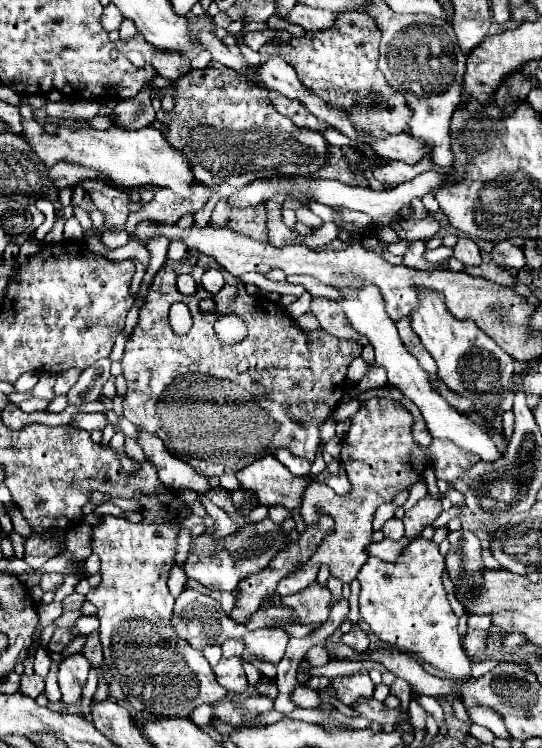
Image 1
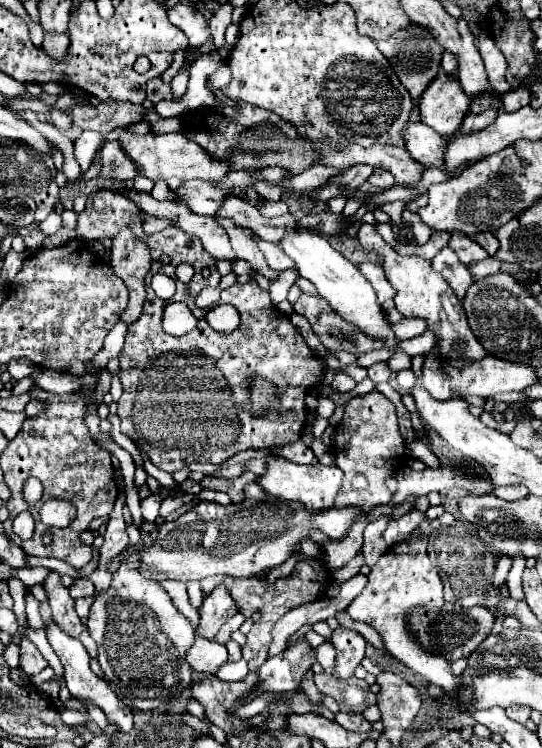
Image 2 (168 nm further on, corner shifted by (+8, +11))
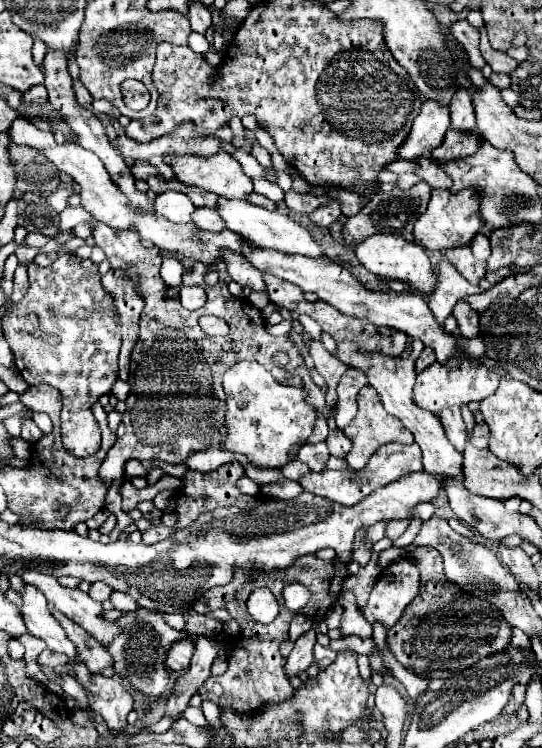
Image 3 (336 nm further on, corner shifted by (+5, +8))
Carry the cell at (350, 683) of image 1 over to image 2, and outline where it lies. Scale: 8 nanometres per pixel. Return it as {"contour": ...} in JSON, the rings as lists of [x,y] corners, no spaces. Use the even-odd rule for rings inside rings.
{"contour":[[[325,641],[323,645],[319,645],[315,649],[315,655],[317,655],[317,661],[321,663],[321,667],[325,669],[325,673],[331,673],[331,665],[335,661],[335,647],[331,645],[331,641]]]}

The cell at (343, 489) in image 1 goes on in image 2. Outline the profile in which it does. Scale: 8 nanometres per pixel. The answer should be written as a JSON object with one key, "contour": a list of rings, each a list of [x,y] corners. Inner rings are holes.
{"contour":[[[269,457],[267,459],[267,471],[261,477],[261,487],[275,495],[275,497],[287,497],[293,501],[303,501],[307,509],[325,509],[333,507],[335,497],[341,489],[341,479],[339,479],[339,469],[335,465],[325,467],[321,463],[311,463],[311,465],[297,465],[281,457]]]}

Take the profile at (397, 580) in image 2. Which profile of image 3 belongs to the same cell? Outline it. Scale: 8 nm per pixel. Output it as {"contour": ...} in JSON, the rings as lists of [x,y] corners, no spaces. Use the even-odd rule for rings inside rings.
{"contour":[[[404,556],[382,570],[374,584],[368,604],[362,608],[362,616],[370,624],[380,622],[384,628],[392,628],[402,616],[404,608],[418,596],[420,572],[416,564]]]}

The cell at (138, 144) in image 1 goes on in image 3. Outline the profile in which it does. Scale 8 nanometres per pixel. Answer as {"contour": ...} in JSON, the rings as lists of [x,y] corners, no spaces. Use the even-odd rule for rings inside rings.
{"contour":[[[220,150],[212,156],[200,154],[164,154],[164,162],[174,170],[176,180],[186,186],[196,186],[208,192],[214,192],[224,198],[248,198],[252,194],[252,180],[242,172],[242,166],[236,162],[234,156]]]}

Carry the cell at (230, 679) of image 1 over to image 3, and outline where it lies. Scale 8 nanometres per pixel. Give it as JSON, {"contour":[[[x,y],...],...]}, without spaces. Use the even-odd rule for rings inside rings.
{"contour":[[[182,640],[178,644],[174,644],[170,650],[168,650],[168,656],[166,656],[166,666],[170,670],[186,670],[190,668],[190,660],[192,660],[192,654],[194,654],[194,642],[192,640]]]}

